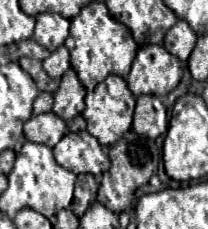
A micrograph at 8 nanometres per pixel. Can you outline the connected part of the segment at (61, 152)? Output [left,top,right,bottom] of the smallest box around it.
[54,131,110,177]

